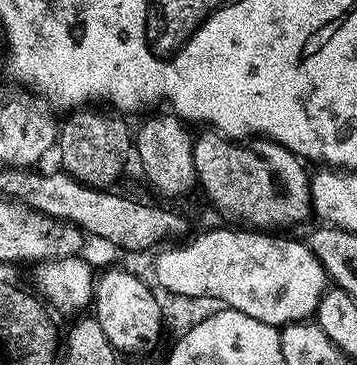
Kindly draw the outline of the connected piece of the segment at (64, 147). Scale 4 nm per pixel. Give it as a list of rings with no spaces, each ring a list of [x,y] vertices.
[[[82,107],[72,110],[66,117],[69,118],[60,122],[55,146],[56,152],[61,152],[60,168],[92,189],[116,186],[113,184],[125,169],[125,156],[128,153],[130,156],[134,148],[134,134],[125,122],[128,120],[105,107]]]

